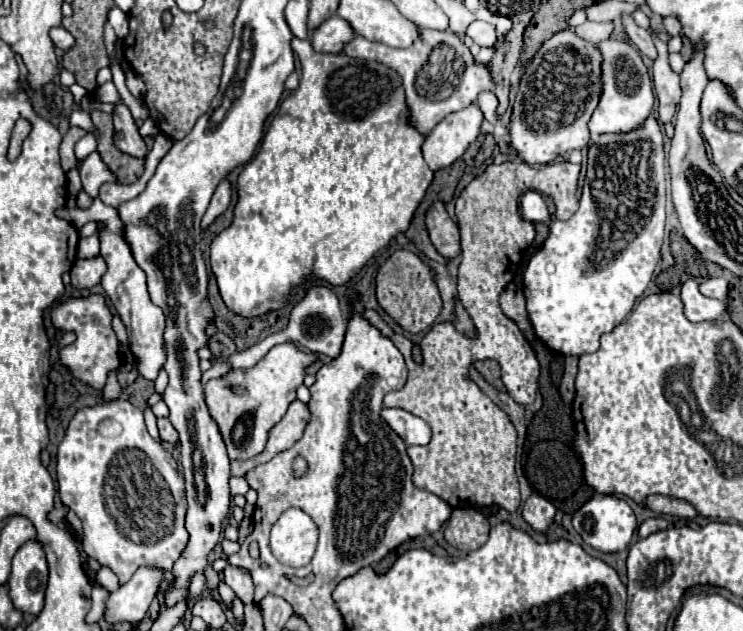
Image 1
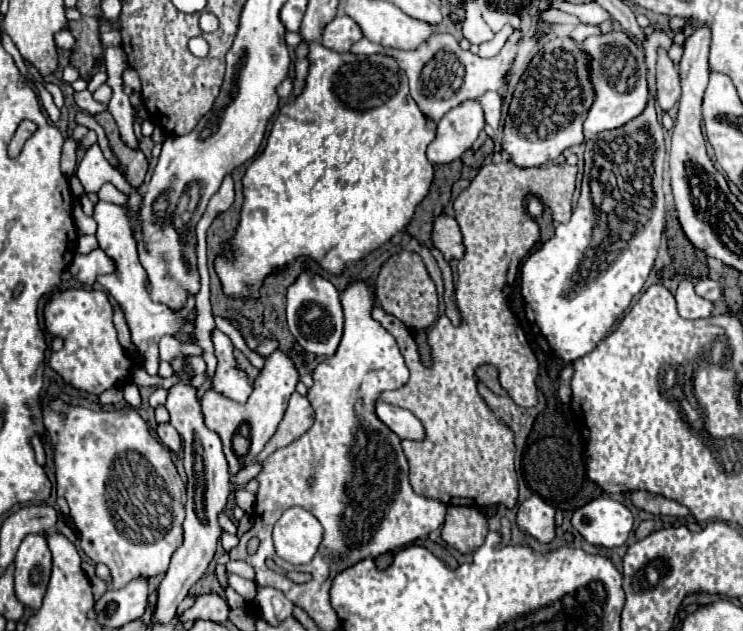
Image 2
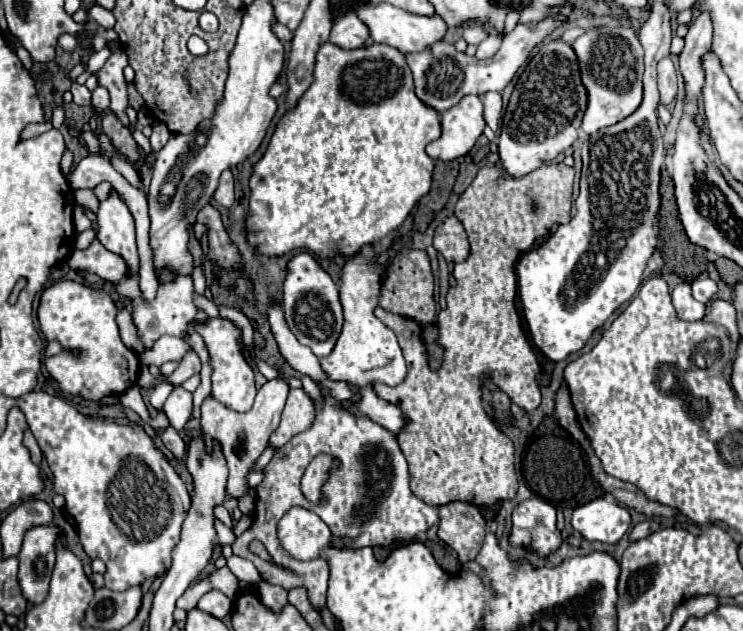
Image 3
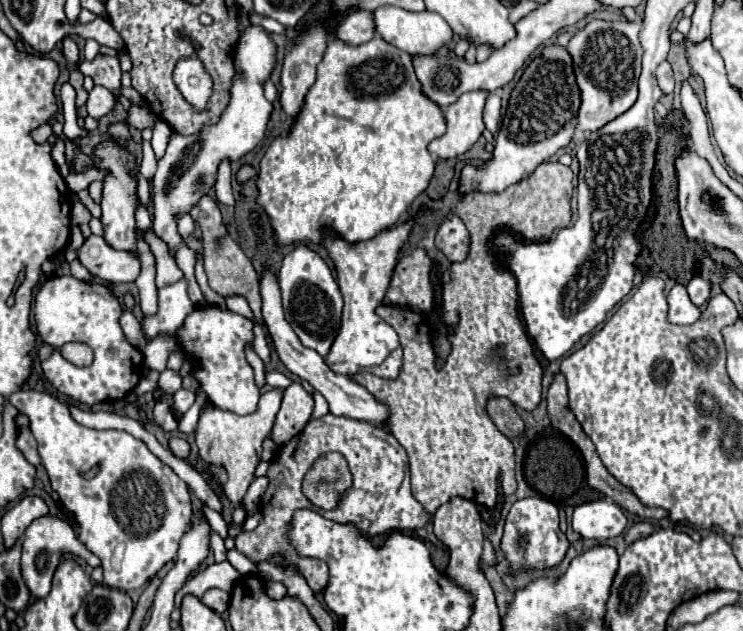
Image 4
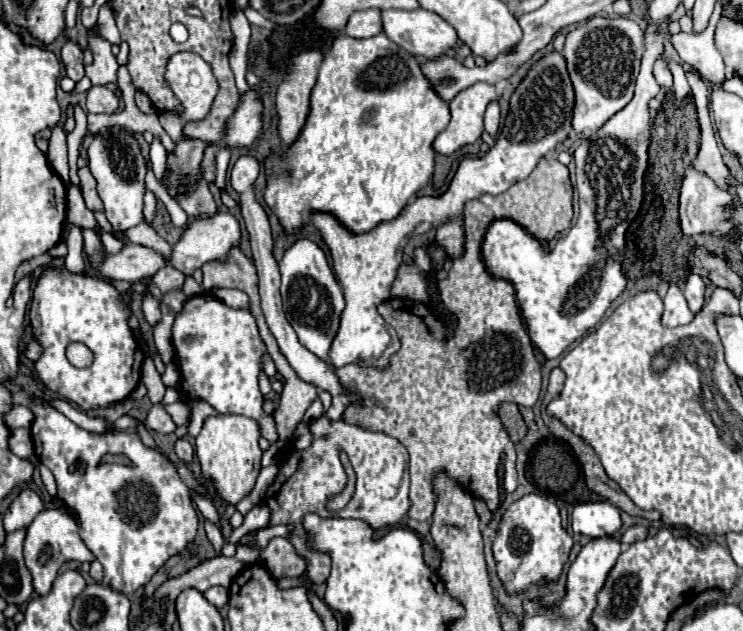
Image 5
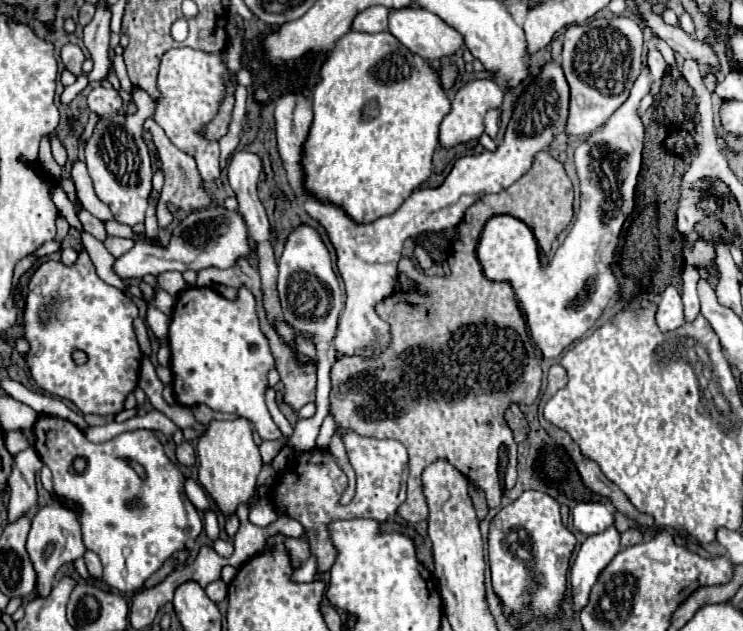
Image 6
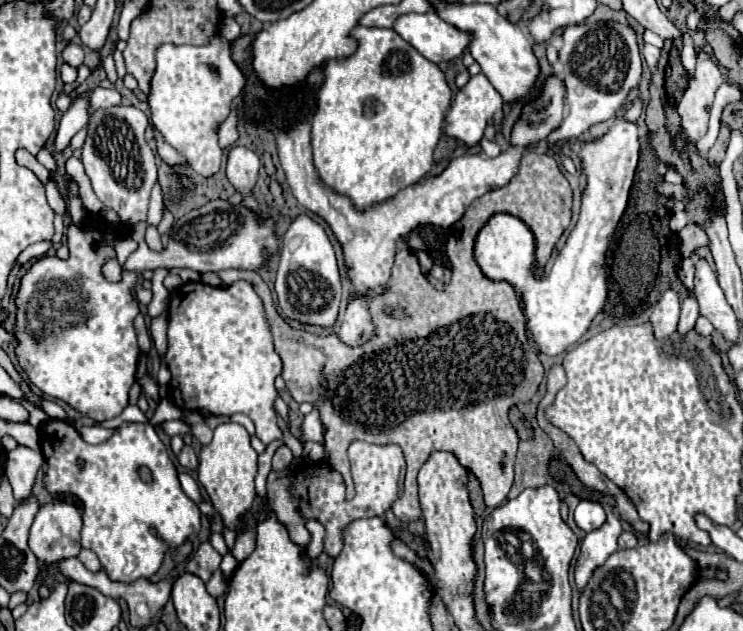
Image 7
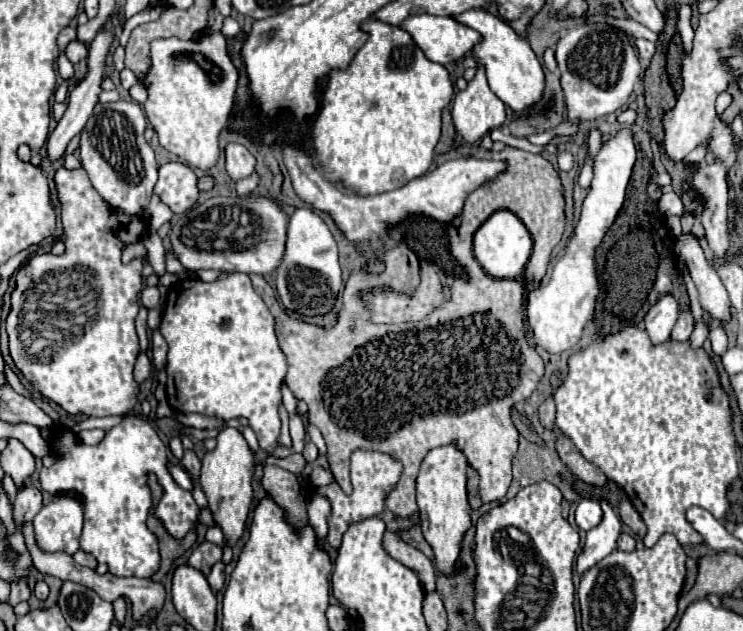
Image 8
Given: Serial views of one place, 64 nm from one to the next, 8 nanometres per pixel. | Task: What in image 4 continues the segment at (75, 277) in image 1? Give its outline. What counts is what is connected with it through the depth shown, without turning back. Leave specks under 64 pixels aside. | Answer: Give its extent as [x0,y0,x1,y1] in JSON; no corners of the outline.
[66,234,140,282]

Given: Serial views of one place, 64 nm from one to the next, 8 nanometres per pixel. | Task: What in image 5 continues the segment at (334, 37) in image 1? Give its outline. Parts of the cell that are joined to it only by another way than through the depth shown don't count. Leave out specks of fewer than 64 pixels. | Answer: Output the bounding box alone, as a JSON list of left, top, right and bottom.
[346,8,382,38]

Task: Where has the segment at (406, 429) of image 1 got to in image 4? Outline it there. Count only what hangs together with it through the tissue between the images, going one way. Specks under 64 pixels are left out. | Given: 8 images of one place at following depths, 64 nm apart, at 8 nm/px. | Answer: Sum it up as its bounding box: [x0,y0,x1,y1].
[260,264,388,424]

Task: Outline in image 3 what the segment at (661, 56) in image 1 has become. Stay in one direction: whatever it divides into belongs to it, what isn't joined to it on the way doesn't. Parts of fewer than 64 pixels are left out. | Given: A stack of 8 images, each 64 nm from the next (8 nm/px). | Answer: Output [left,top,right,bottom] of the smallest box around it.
[658,58,676,104]

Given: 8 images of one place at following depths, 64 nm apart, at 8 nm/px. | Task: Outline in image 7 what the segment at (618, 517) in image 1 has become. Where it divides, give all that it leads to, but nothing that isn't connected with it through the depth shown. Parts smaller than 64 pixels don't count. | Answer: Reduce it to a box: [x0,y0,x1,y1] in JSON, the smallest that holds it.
[574,500,606,532]

